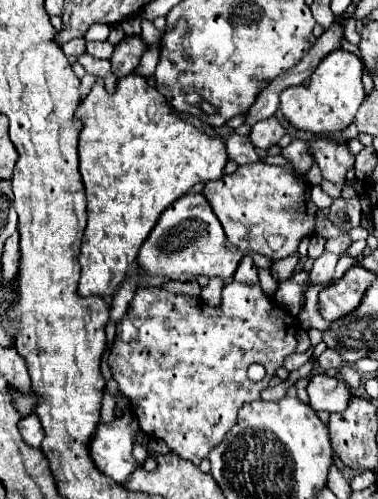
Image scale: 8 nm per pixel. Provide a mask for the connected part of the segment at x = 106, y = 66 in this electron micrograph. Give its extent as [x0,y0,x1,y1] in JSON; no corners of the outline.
[77,54,117,92]

